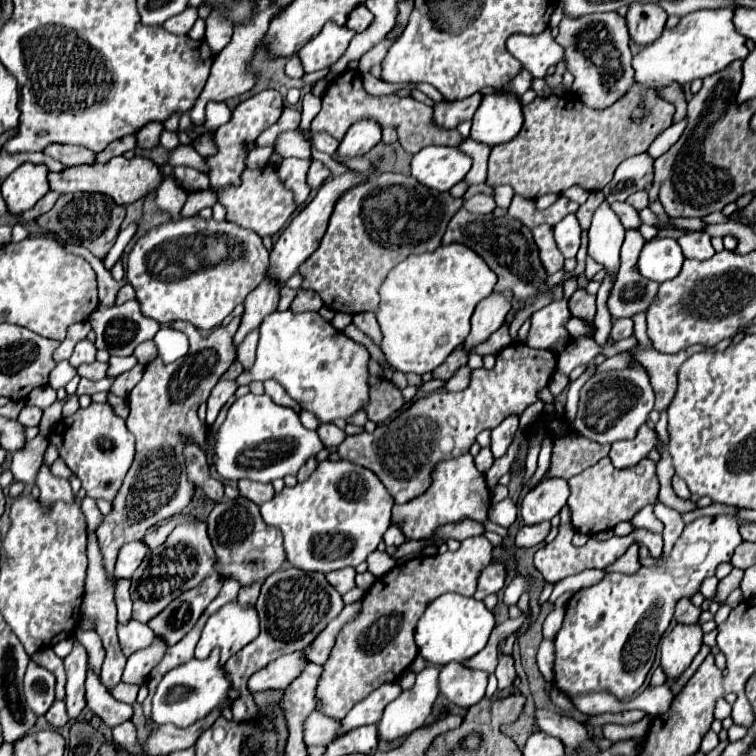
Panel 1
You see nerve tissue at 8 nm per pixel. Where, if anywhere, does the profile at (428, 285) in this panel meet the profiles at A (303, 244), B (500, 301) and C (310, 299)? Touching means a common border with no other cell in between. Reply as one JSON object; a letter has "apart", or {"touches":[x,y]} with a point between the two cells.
{"A":"apart","B":{"touches":[472,314]},"C":"apart"}

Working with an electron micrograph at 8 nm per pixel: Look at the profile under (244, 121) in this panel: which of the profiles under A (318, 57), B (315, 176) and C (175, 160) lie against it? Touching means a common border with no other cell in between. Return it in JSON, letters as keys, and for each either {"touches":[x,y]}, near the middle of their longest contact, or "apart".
{"A":"apart","B":"apart","C":{"touches":[206,166]}}

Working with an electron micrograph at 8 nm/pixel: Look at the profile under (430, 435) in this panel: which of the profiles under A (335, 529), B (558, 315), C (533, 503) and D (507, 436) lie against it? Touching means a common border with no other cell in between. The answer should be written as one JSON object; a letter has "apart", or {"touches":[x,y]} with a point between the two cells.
{"A":{"touches":[372,472]},"B":{"touches":[537,348]},"C":"apart","D":{"touches":[505,418]}}

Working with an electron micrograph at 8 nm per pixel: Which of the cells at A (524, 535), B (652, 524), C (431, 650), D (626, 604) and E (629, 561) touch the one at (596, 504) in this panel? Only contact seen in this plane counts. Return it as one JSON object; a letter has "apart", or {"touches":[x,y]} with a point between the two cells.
{"A":"apart","B":{"touches":[641,508]},"C":"apart","D":"apart","E":"apart"}

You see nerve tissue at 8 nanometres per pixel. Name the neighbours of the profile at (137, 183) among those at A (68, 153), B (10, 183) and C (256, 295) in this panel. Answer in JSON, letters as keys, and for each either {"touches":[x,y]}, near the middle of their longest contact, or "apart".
{"A":{"touches":[81,164]},"B":{"touches":[48,180]},"C":"apart"}

